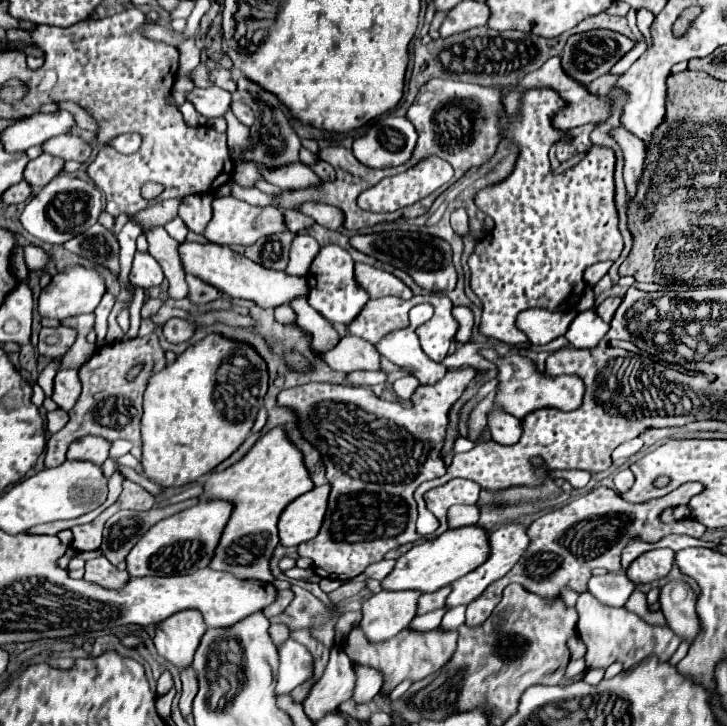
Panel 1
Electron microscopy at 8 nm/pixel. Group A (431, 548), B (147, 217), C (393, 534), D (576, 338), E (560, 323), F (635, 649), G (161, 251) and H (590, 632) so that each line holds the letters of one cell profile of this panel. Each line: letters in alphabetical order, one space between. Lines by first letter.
A
B
C
D
E
F H
G

